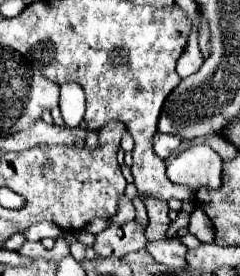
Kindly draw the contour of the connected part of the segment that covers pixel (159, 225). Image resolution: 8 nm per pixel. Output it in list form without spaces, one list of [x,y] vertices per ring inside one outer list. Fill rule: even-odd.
[[[145,198],[143,204],[145,204],[147,214],[149,214],[147,240],[163,240],[169,224],[171,224],[171,220],[167,216],[167,212],[169,212],[167,202],[159,202],[155,198]]]

